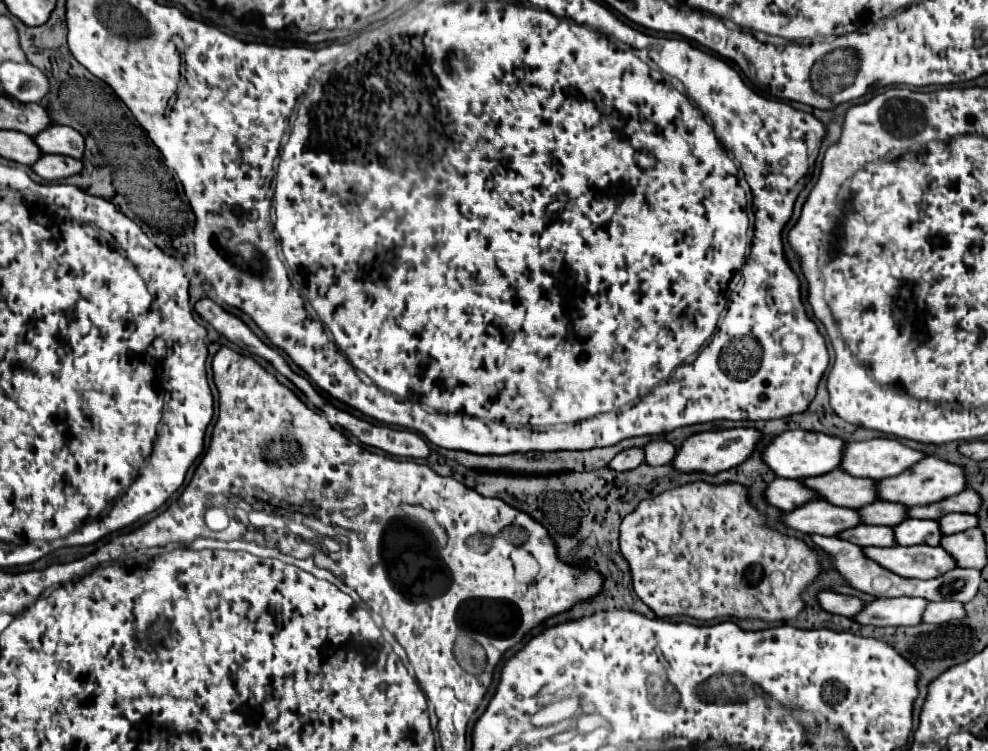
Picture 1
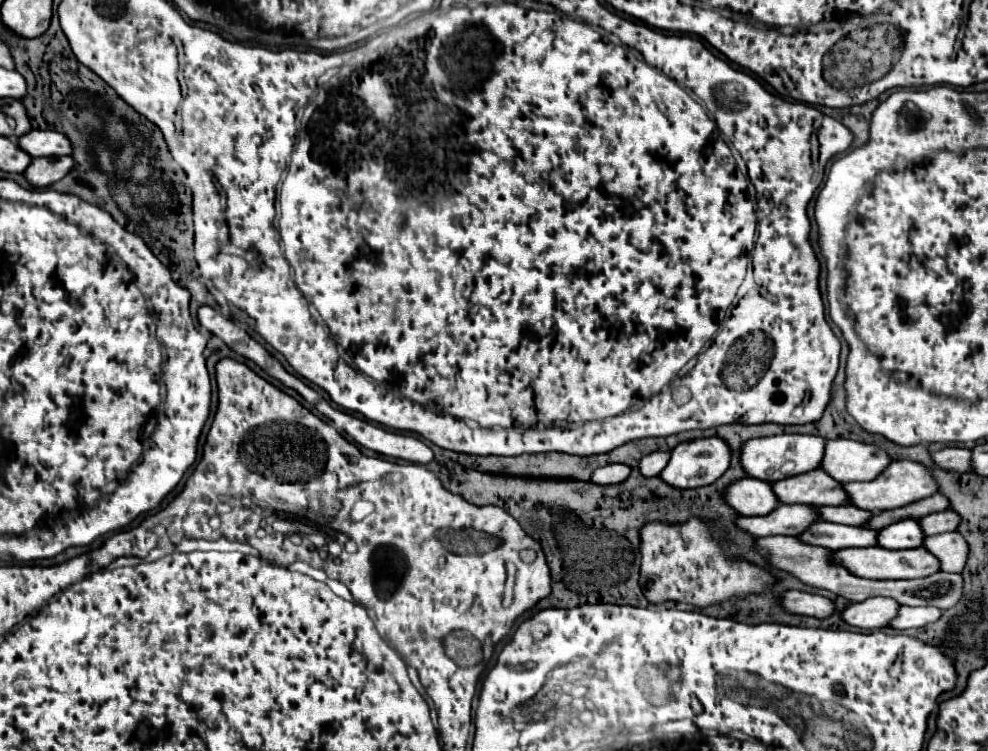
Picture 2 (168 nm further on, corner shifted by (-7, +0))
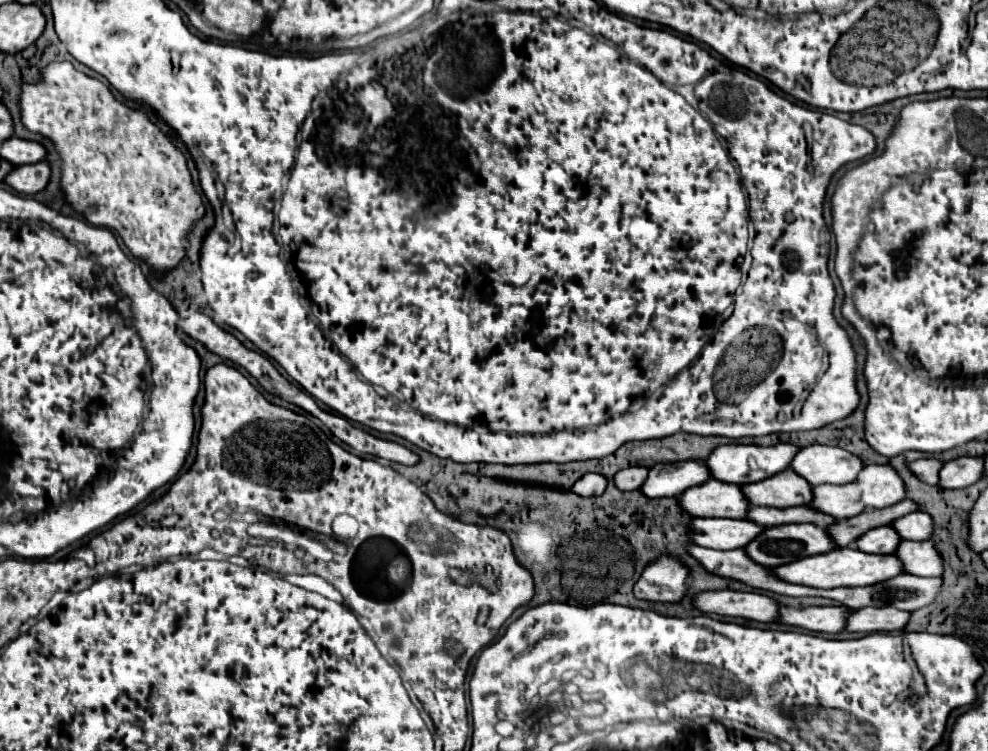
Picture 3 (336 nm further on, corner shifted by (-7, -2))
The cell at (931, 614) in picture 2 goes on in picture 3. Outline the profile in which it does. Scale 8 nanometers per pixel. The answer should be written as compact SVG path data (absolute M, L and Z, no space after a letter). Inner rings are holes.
M882 606L882 608L862 608L850 616L848 632L896 632L902 630L910 620L910 612Z

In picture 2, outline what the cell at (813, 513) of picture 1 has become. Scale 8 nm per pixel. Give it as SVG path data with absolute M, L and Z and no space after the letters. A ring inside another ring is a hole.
M778 504L766 516L738 518L736 526L754 538L778 536L778 534L794 536L804 532L816 520L818 520L818 514L806 504L792 504L792 506Z

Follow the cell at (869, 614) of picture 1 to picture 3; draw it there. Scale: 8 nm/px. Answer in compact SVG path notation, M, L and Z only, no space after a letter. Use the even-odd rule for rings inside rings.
M784 606L784 614L778 618L778 622L790 624L790 626L800 626L812 632L828 632L828 634L836 634L846 630L848 618L852 616L852 608L848 606L830 606L830 608L804 608L804 610L796 610L796 608L788 608Z

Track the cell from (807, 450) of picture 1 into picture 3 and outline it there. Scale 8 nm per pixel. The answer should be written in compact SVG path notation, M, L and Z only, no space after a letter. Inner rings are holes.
M724 444L724 446L718 446L710 458L706 460L706 464L710 466L712 470L712 476L716 480L722 480L722 482L734 482L734 484L752 484L752 482L760 482L760 480L766 480L774 474L780 474L784 470L790 468L794 456L798 454L798 446L794 444L776 444L776 446L754 446L754 444Z

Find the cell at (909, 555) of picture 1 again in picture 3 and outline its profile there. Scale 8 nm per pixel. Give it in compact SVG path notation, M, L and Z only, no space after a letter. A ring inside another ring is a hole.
M838 548L834 552L806 556L802 560L778 566L774 572L782 576L782 580L790 580L792 584L806 584L814 588L836 588L836 586L870 586L884 580L890 580L886 576L900 576L904 574L904 564L898 560L896 554L866 554L858 548Z

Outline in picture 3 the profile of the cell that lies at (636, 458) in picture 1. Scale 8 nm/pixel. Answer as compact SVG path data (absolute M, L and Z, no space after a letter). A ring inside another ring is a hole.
M588 472L572 486L572 490L578 492L580 496L598 496L606 490L606 486L608 486L606 476L596 474L596 472Z

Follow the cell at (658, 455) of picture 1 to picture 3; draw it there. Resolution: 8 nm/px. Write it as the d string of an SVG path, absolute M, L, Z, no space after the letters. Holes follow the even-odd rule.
M630 466L626 470L620 470L614 476L614 482L620 490L638 490L638 488L642 488L646 474L648 474L646 466Z

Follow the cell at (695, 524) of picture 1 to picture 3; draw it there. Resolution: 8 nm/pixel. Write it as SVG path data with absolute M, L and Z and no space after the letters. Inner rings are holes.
M658 556L644 568L640 580L634 584L634 594L640 596L642 600L650 600L650 602L680 602L686 596L688 576L690 576L690 568L684 566L678 558Z

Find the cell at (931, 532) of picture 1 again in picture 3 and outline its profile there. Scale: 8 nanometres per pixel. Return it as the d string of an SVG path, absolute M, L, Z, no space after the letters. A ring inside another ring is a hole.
M880 526L860 536L856 546L862 548L862 552L870 552L870 554L890 554L896 552L900 542L902 536L892 526Z

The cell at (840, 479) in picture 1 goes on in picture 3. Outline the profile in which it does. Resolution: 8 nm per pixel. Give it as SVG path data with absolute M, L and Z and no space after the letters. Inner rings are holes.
M794 470L780 472L778 476L766 478L758 484L746 484L742 488L754 506L772 506L772 508L790 508L806 506L814 500L812 484L806 478L798 476Z

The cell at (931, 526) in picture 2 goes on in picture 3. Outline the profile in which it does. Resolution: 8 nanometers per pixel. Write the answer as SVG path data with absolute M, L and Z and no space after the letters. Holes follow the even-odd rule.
M912 512L910 516L902 516L894 520L894 528L904 540L930 540L934 534L934 520L928 512Z

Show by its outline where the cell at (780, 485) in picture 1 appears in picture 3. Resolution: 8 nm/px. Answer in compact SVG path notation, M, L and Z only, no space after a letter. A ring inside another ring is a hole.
M708 480L702 486L688 488L682 496L682 506L696 518L744 518L752 508L750 500L738 484Z

